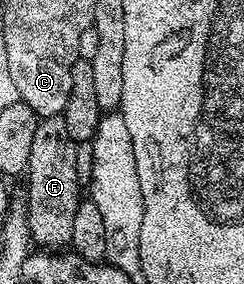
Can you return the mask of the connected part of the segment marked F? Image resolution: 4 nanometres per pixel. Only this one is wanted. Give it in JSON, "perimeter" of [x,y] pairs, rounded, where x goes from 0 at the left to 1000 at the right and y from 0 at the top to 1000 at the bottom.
{"perimeter":[[[205,405],[164,415],[102,606],[107,627],[119,623],[102,725],[131,852],[189,880],[270,873],[295,842],[299,775],[332,711],[311,525],[316,514],[283,482],[254,408]]]}

